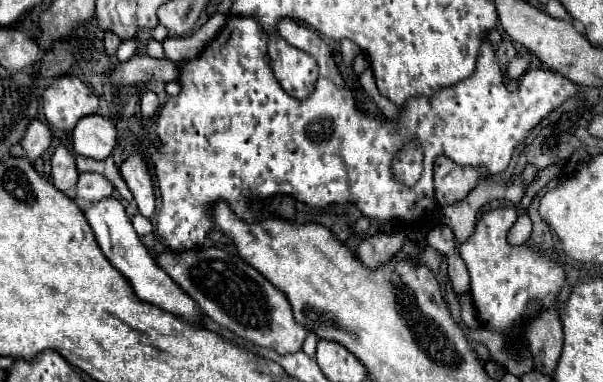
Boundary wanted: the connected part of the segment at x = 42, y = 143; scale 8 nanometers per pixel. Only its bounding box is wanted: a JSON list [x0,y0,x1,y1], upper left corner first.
[20,119,52,161]

